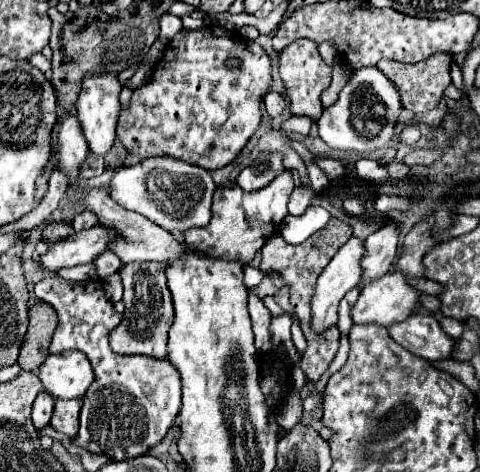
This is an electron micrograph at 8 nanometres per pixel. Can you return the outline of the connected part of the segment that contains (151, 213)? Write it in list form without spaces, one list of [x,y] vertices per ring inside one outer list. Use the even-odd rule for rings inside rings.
[[[148,158],[136,166],[118,168],[110,184],[110,194],[118,204],[146,216],[178,240],[182,238],[184,230],[210,224],[214,190],[216,184],[208,170],[190,166],[188,162],[174,162],[174,158]]]

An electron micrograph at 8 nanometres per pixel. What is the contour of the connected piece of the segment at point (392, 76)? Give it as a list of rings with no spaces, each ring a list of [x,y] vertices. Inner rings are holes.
[[[434,54],[434,56],[430,56],[418,64],[400,64],[400,62],[382,59],[376,66],[396,86],[402,108],[406,108],[414,114],[424,114],[424,112],[430,112],[432,108],[436,108],[444,90],[450,86],[450,64],[452,64],[450,54]]]

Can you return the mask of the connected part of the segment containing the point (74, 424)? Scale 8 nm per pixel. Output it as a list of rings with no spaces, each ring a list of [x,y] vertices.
[[[56,400],[50,426],[74,438],[78,432],[78,414],[80,414],[80,400]]]

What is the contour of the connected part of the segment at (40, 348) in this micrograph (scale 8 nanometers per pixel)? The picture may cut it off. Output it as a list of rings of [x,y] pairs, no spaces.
[[[44,302],[34,304],[30,308],[28,316],[30,316],[30,326],[28,326],[28,332],[20,346],[18,366],[22,370],[34,372],[42,366],[46,356],[50,354],[48,346],[50,346],[50,338],[52,338],[58,318],[56,318],[52,306],[46,306]]]

